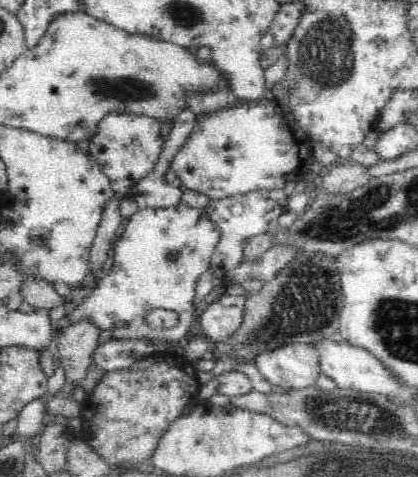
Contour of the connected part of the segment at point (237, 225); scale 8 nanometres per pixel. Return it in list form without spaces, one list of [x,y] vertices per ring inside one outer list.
[[[262,188],[262,190],[248,192],[248,194],[236,194],[236,196],[230,196],[230,198],[209,200],[204,209],[220,229],[221,238],[211,256],[208,271],[203,272],[196,281],[193,300],[194,311],[198,311],[196,307],[200,302],[206,300],[206,296],[212,292],[212,288],[219,285],[226,286],[226,282],[223,280],[223,272],[232,270],[242,260],[243,240],[268,230],[268,224],[272,220],[277,220],[288,211],[287,200],[288,196],[283,188],[272,188],[272,190]]]

